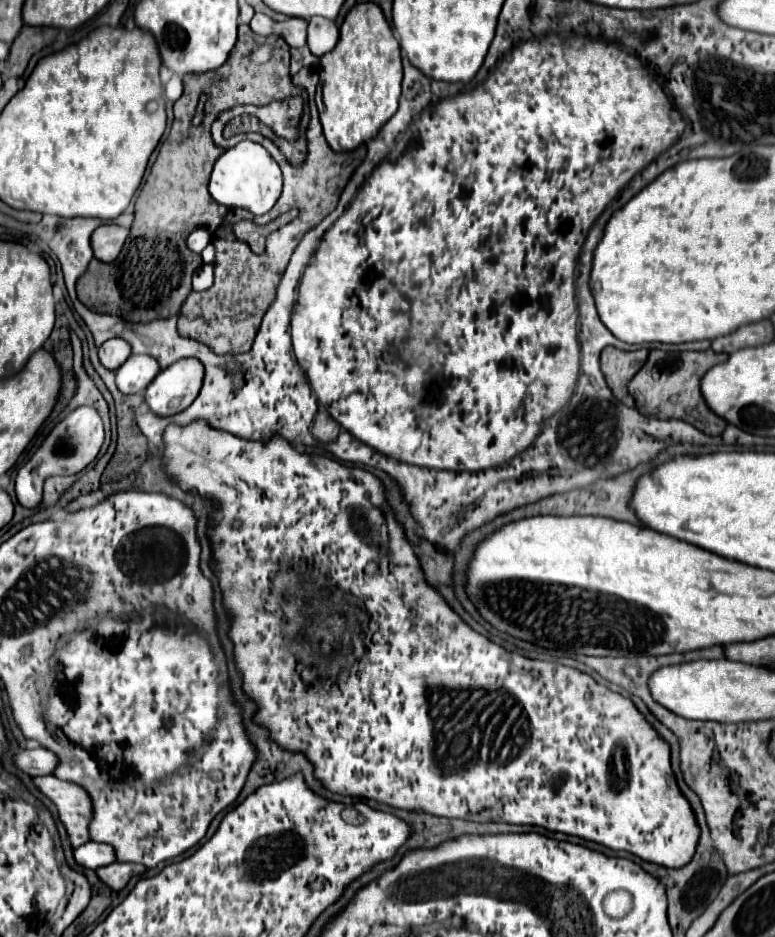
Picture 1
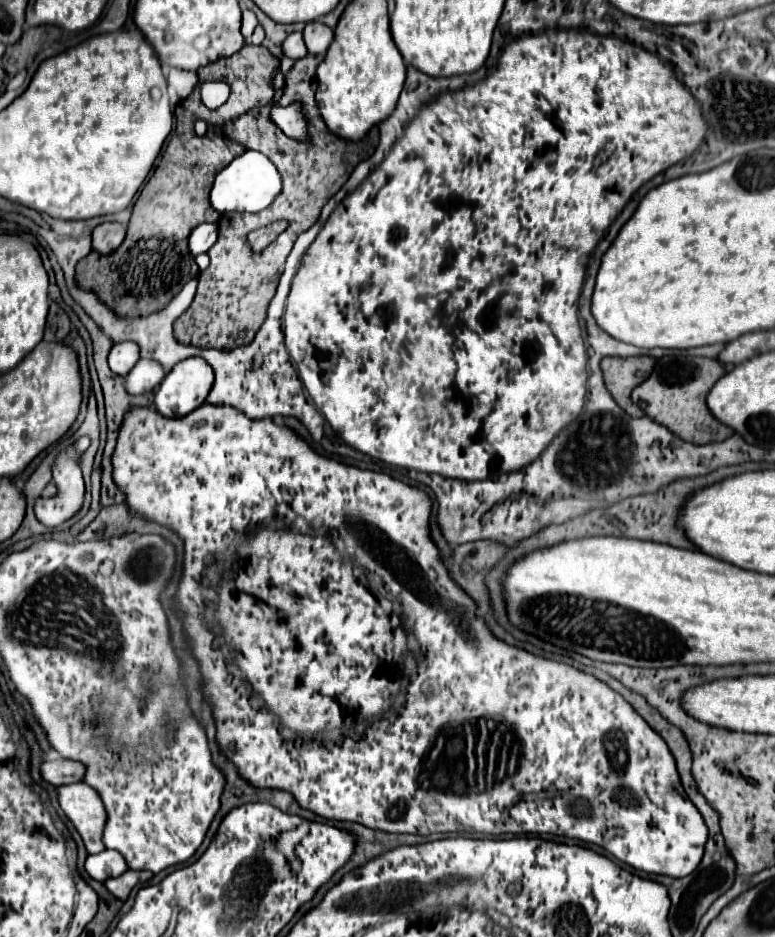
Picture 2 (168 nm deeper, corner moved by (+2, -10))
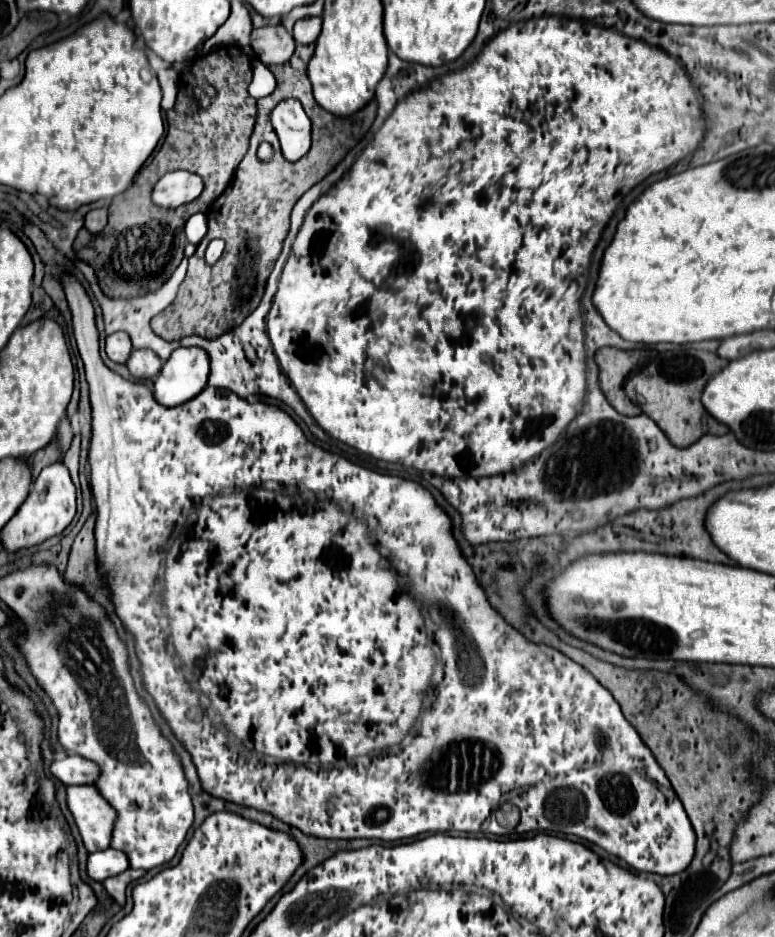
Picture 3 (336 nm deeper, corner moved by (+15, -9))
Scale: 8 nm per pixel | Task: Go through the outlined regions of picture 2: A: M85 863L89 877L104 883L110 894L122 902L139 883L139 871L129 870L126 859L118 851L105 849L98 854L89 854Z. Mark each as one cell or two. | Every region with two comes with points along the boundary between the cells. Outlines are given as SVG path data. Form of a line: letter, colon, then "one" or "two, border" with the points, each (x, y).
A: two, border (128, 870), (109, 878), (104, 883)

